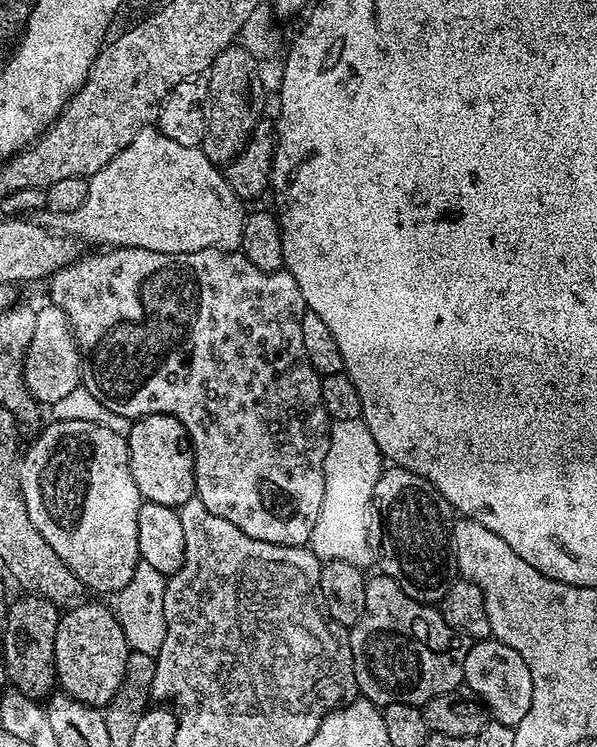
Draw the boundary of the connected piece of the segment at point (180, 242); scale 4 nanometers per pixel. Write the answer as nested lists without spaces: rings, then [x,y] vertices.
[[[149,126],[141,130],[134,138],[134,142],[130,142],[130,146],[126,146],[126,150],[119,152],[110,162],[106,162],[106,166],[102,166],[102,170],[98,170],[91,176],[86,190],[86,202],[82,202],[82,206],[78,206],[78,210],[45,215],[46,218],[43,217],[42,223],[45,228],[51,228],[53,232],[62,232],[65,236],[74,236],[85,245],[100,244],[96,246],[107,246],[109,249],[141,248],[162,254],[190,254],[194,250],[206,250],[207,248],[239,249],[245,215],[245,205],[240,197],[234,194],[234,190],[228,184],[227,175],[217,165],[213,164],[210,158],[206,158],[203,147],[182,146],[179,142],[174,142],[174,138],[166,138],[166,134],[162,134],[159,127]]]

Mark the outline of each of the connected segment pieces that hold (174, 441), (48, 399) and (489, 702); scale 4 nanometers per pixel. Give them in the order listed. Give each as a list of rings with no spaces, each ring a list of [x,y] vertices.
[[[166,414],[141,416],[133,423],[126,439],[130,470],[144,500],[179,509],[196,496],[196,453],[186,426],[178,418]]]
[[[45,302],[36,308],[34,338],[30,338],[30,346],[24,359],[24,381],[30,394],[36,399],[37,405],[40,406],[51,406],[75,388],[81,387],[80,348],[76,345],[76,338],[72,334],[72,323],[57,304]]]
[[[495,638],[475,641],[471,647],[469,652],[467,649],[463,653],[464,684],[480,697],[491,719],[513,726],[522,722],[522,718],[526,718],[526,710],[530,710],[530,698],[534,698],[530,666],[526,666],[522,654],[518,654],[518,650],[510,650],[510,646]]]

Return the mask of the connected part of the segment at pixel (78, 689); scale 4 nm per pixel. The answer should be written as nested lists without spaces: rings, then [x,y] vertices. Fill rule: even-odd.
[[[81,602],[65,611],[58,622],[58,634],[54,638],[54,658],[56,659],[56,678],[59,687],[67,695],[78,702],[103,709],[105,704],[118,694],[118,686],[122,686],[122,678],[126,674],[126,662],[130,649],[124,631],[116,613],[104,604],[87,604]]]

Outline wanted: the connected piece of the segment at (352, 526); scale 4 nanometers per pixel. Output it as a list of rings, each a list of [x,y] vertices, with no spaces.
[[[338,420],[331,425],[324,463],[322,510],[314,522],[310,551],[317,560],[341,560],[363,565],[369,559],[368,522],[372,491],[382,471],[382,457],[374,434],[359,420]]]

